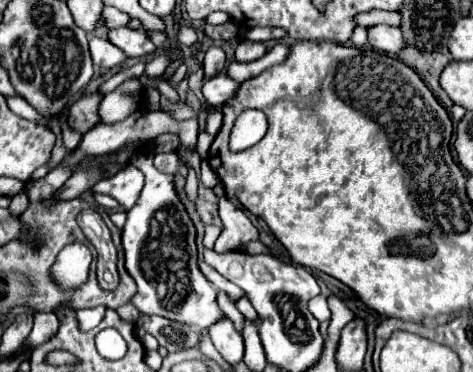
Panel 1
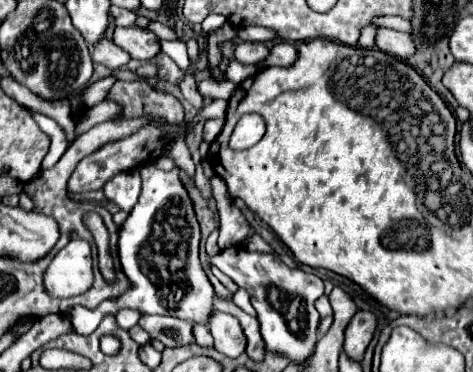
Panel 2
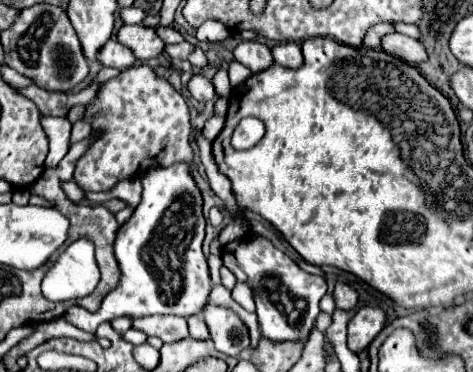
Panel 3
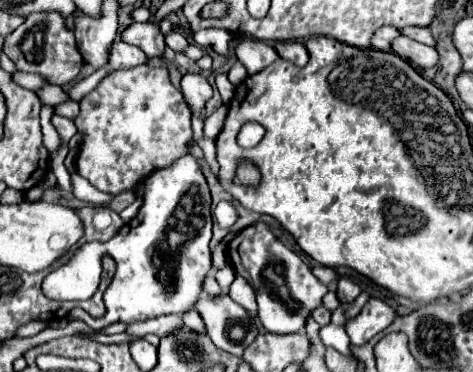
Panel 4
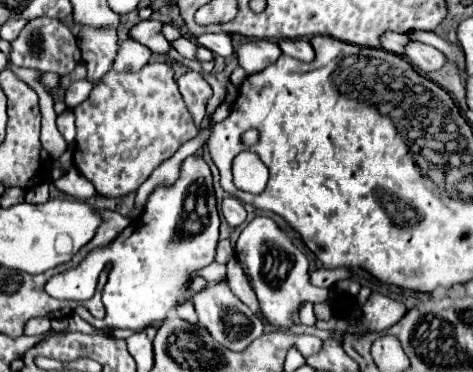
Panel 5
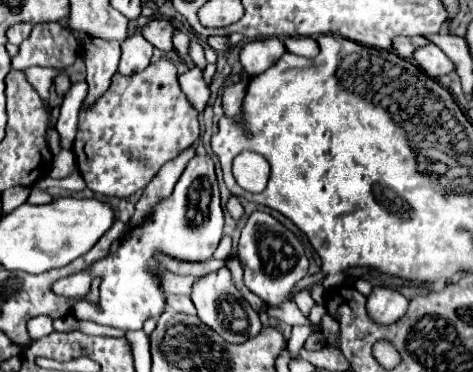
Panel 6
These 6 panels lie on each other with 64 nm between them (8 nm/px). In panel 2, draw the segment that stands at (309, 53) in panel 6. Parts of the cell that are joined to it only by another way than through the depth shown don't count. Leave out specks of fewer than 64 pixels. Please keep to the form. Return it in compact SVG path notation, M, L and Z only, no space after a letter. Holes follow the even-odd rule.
M278 42L270 50L270 56L264 62L264 66L292 66L296 60L296 52L298 50L294 42Z

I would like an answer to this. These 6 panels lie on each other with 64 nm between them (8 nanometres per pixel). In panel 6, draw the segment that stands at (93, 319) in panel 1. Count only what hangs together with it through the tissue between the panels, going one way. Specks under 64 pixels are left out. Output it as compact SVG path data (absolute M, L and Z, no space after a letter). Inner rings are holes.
M196 154L186 164L174 192L154 208L142 226L126 234L114 256L102 258L102 302L76 302L72 306L72 314L80 320L92 320L96 324L122 330L140 330L144 320L158 318L160 312L166 310L164 292L160 290L158 276L154 274L154 270L162 266L154 260L154 252L164 252L178 260L208 260L218 248L222 226L224 210L220 206L214 160L208 154Z

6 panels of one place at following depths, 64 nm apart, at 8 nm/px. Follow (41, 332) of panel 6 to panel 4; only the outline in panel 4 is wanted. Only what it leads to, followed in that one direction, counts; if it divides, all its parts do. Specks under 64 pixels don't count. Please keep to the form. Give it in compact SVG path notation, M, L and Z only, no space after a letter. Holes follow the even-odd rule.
M28 322L28 324L24 324L24 326L20 326L18 328L18 332L16 332L16 336L34 336L34 334L38 334L40 330L44 330L48 324L46 322Z

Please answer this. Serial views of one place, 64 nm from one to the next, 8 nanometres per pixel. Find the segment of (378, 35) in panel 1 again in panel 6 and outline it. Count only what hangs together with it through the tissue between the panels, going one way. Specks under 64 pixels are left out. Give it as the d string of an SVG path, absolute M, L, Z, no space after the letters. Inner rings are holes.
M428 44L414 52L414 62L420 70L424 70L430 78L440 78L454 70L454 62L434 44Z

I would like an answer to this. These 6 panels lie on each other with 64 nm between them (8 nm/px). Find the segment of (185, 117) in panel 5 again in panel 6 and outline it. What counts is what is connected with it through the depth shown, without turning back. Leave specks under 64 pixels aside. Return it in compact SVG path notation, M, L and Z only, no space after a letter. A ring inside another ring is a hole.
M158 60L140 74L116 74L96 108L80 112L74 154L86 188L94 194L124 198L146 188L158 170L190 148L198 136L198 110L180 90L176 66L170 60Z

